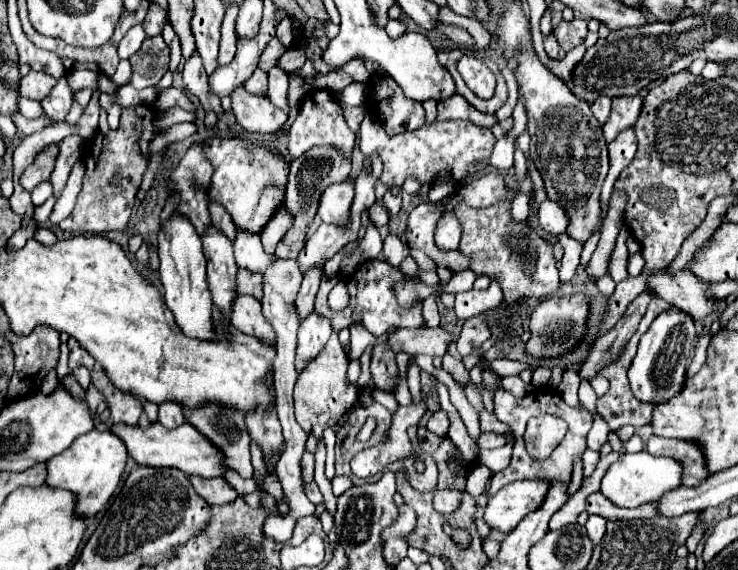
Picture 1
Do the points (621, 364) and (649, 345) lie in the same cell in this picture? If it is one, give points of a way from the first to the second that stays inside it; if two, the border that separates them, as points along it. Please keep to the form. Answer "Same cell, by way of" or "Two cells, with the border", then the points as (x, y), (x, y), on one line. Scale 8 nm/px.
Two cells, with the border (639, 400), (632, 392), (630, 381), (628, 380), (628, 370), (633, 359), (636, 357), (641, 337), (648, 331), (656, 316), (667, 310)

